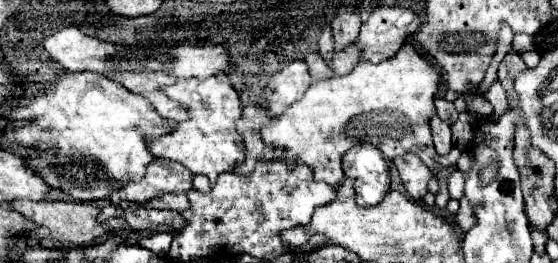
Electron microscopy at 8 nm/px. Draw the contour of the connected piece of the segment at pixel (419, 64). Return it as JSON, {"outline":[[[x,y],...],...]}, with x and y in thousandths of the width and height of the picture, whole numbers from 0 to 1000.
{"outline":[[[728,163],[706,217],[685,240],[670,247],[663,232],[645,232],[627,285],[563,316],[502,452],[487,452],[487,468],[470,490],[470,529],[491,567],[502,559],[509,574],[523,574],[530,612],[552,620],[563,643],[566,681],[581,681],[591,703],[606,703],[616,681],[613,597],[642,544],[674,551],[681,574],[692,574],[695,605],[742,582],[783,665],[789,726],[781,741],[781,787],[796,795],[806,757],[799,681],[821,635],[792,635],[781,620],[771,445],[781,437],[778,376],[785,361],[785,331],[789,262],[753,217],[753,202]]]}

